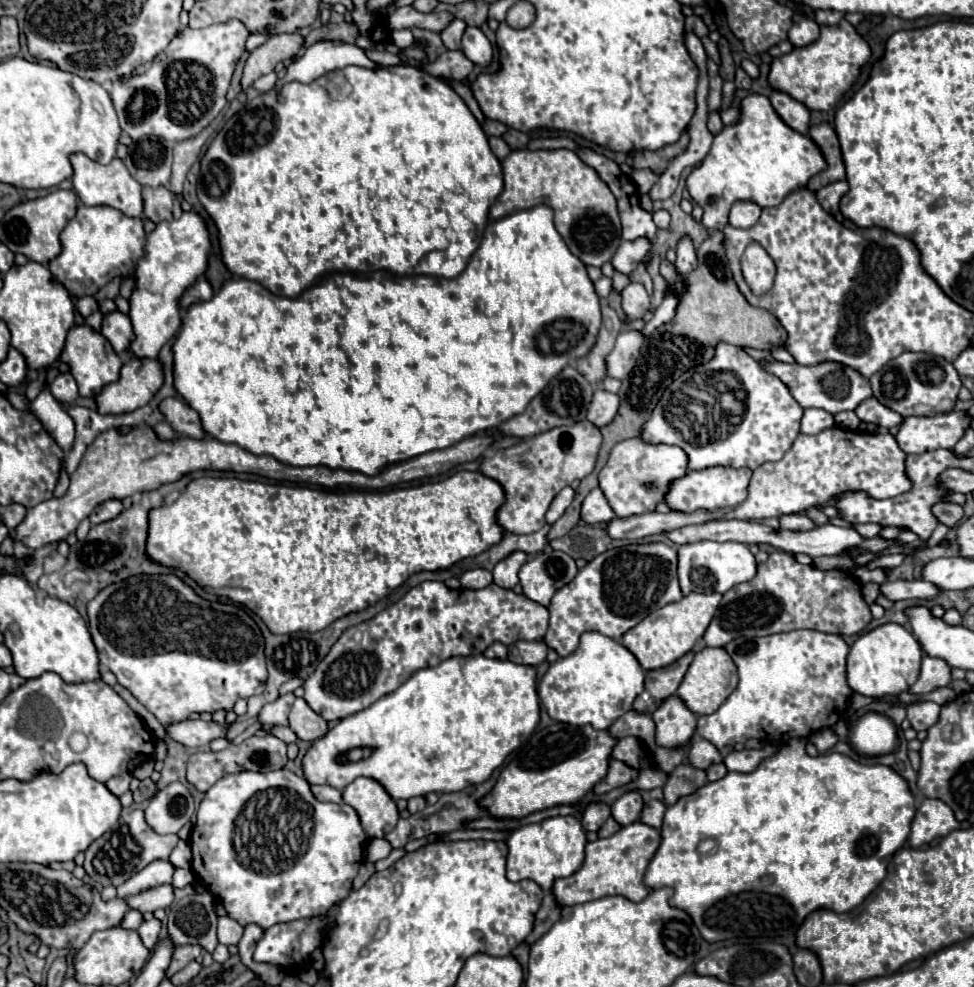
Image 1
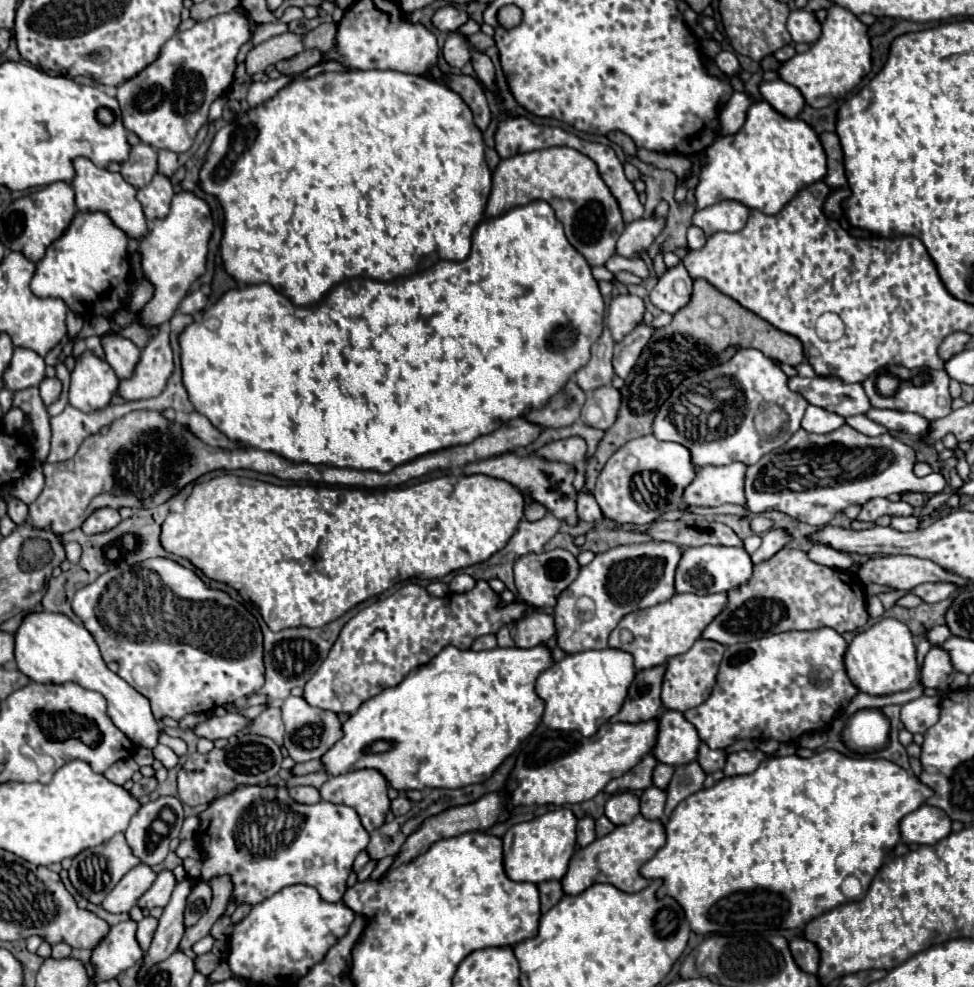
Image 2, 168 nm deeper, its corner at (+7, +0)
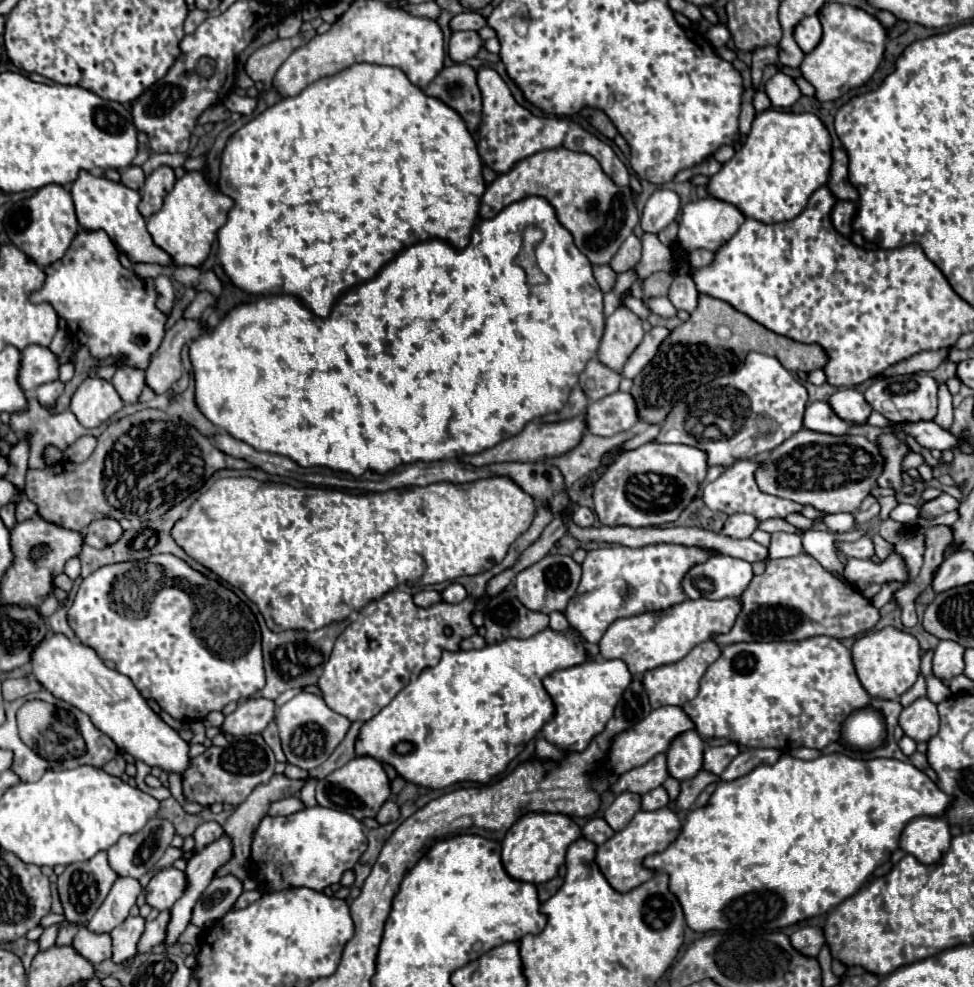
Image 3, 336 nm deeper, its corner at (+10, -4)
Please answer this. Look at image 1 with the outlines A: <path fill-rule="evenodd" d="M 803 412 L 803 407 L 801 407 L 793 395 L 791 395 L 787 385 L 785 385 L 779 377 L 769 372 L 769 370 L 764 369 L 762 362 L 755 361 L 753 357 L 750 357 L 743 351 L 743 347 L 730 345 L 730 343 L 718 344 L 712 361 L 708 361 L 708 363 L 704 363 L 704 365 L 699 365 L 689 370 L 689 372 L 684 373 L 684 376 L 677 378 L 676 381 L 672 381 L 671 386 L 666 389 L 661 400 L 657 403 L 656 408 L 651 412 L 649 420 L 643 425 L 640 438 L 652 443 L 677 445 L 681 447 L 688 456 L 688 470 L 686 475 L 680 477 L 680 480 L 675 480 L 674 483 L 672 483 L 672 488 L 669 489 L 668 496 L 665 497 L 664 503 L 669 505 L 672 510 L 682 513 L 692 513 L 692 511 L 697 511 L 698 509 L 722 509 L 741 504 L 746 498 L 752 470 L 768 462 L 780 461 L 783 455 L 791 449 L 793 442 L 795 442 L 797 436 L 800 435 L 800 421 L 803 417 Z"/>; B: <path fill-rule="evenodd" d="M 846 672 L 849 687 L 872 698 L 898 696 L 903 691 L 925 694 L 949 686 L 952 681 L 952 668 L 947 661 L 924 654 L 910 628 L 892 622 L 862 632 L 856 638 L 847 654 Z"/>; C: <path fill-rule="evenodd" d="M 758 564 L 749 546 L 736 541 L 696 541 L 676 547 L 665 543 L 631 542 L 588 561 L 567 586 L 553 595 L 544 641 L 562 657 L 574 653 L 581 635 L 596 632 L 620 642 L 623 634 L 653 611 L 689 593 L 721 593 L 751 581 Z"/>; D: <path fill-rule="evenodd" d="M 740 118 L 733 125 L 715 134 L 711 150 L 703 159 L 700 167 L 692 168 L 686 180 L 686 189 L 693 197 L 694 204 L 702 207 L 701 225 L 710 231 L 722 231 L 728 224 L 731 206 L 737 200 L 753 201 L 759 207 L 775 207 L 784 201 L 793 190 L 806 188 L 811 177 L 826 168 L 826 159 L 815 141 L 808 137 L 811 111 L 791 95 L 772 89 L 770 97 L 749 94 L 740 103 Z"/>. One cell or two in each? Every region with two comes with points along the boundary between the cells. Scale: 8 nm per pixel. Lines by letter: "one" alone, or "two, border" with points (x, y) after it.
A: two, border (688, 470), (717, 465), (744, 466), (751, 470)
B: two, border (924, 654), (921, 657), (919, 674), (910, 690)
C: two, border (677, 547), (677, 580), (683, 595)
D: two, border (767, 98), (770, 100), (774, 110), (792, 128), (807, 134)

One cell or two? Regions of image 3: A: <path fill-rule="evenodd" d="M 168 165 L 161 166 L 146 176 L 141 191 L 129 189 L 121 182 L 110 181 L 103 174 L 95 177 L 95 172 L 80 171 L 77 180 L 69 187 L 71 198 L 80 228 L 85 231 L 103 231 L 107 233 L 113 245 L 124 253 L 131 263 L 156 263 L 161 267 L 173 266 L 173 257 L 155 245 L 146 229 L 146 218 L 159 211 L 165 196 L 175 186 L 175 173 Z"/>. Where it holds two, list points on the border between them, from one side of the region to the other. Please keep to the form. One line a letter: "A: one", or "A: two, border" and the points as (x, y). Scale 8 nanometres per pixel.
A: two, border (141, 191), (139, 193), (141, 198), (137, 204), (137, 209), (145, 218)

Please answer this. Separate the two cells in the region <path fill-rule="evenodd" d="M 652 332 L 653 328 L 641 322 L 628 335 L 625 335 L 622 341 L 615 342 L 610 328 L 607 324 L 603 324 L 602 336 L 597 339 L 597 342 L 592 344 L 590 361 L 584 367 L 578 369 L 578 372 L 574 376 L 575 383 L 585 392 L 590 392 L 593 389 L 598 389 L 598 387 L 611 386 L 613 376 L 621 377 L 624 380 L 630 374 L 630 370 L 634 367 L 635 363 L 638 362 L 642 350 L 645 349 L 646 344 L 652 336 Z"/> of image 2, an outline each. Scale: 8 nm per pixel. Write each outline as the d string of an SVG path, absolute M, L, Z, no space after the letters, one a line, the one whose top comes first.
M641 322L620 342L615 342L612 356L612 366L615 376L622 380L630 374L630 370L638 362L642 350L645 349L653 328L648 324Z
M603 324L602 336L592 344L590 361L578 369L574 376L575 383L585 392L602 386L611 386L611 380L615 376L612 366L614 345L610 328Z

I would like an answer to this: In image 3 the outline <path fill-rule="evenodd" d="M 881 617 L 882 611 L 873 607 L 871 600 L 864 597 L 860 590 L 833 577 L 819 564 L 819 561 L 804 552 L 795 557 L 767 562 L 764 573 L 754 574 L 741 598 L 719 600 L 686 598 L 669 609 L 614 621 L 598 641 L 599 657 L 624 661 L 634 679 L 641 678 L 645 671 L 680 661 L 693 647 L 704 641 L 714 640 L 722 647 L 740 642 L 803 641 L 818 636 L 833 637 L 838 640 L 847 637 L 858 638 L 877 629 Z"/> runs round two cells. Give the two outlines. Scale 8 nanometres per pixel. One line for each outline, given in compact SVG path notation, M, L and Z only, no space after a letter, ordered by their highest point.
M805 552L795 557L767 562L764 573L754 574L749 586L741 594L741 602L742 609L731 631L714 637L714 641L720 647L740 642L803 641L818 636L833 637L838 640L847 637L858 638L877 629L882 617L882 611L873 607L871 600L864 597L860 590L833 577L819 564L819 561Z
M686 598L669 609L619 619L607 628L606 633L598 641L599 657L624 661L632 678L641 678L645 671L680 661L699 643L729 633L741 609L741 598Z

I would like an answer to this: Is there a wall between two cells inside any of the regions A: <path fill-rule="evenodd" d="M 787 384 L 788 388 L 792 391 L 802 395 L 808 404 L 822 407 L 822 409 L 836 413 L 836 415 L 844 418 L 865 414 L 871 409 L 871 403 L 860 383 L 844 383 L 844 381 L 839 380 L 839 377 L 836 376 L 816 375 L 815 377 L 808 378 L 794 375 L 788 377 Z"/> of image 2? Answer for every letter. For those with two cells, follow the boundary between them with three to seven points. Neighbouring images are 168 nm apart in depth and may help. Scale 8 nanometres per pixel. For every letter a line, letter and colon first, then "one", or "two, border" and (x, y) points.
A: one

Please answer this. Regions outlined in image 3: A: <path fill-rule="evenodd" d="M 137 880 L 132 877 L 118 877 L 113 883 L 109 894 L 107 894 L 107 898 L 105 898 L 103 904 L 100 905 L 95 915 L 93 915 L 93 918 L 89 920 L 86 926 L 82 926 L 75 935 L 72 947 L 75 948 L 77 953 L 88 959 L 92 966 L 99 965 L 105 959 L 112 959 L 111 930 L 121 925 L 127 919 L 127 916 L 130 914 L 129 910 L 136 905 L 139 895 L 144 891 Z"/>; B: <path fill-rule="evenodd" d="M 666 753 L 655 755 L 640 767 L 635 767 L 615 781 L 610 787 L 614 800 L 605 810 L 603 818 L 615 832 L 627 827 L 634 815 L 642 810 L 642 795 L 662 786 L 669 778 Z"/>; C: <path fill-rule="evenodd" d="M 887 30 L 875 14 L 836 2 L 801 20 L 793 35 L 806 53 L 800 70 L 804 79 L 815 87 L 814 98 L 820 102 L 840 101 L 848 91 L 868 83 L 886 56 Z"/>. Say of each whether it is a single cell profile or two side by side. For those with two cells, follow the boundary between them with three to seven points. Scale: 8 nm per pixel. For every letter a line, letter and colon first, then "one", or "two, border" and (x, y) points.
A: two, border (85, 927), (92, 932), (105, 932), (109, 934)
B: two, border (615, 795), (629, 790), (637, 792), (641, 796)
C: two, border (818, 14), (821, 26), (820, 41), (806, 54)

